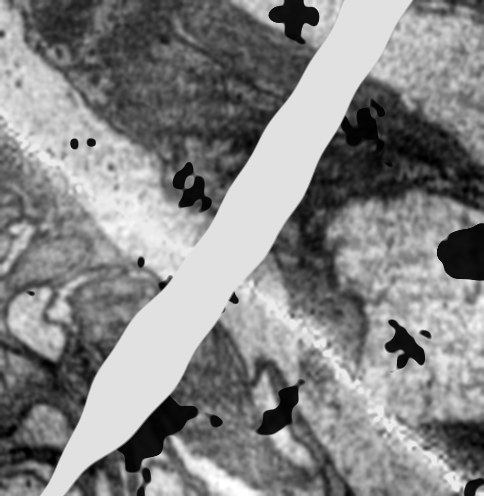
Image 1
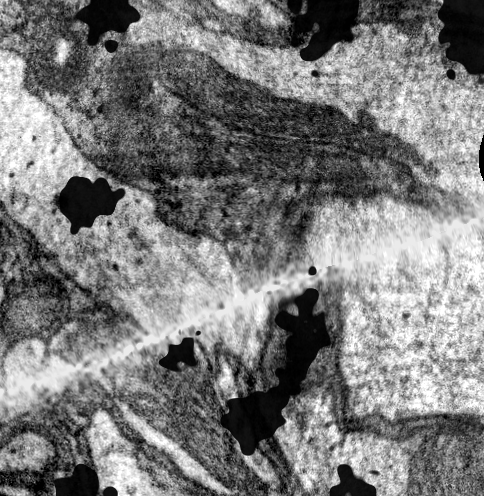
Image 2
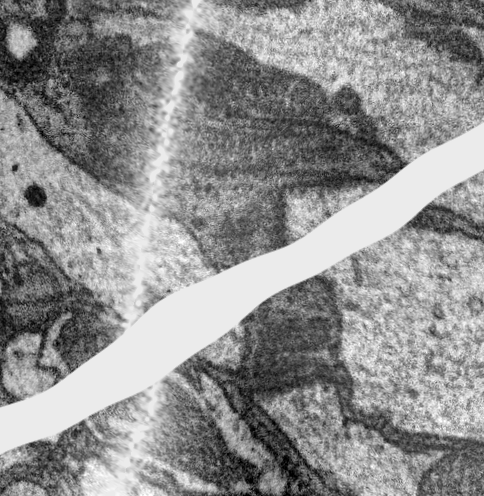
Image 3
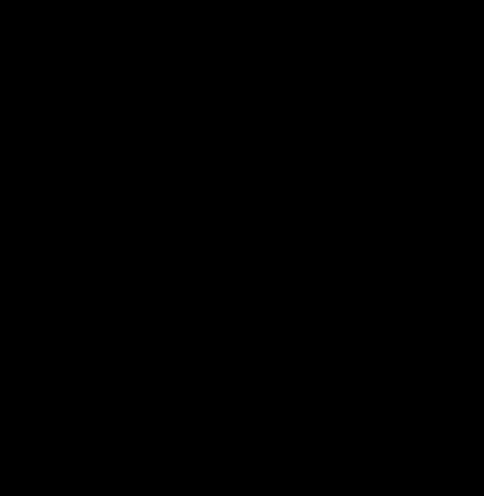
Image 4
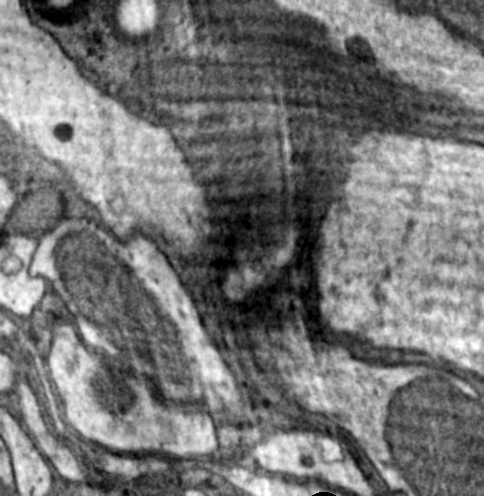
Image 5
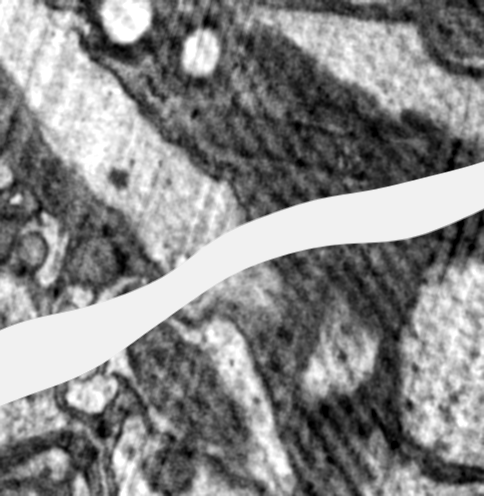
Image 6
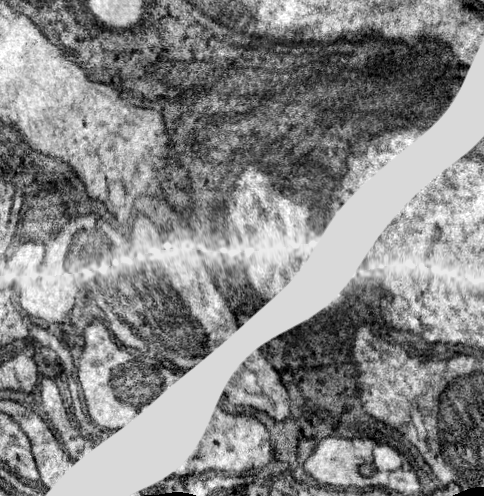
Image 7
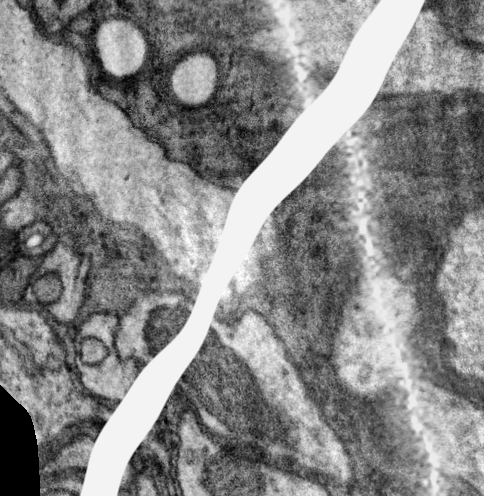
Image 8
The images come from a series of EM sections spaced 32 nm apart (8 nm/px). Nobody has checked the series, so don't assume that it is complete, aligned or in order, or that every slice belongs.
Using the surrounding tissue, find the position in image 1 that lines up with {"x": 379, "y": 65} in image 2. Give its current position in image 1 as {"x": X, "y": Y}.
{"x": 454, "y": 49}

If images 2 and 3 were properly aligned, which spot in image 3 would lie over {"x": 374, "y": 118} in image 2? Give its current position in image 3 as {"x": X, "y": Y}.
{"x": 355, "y": 98}

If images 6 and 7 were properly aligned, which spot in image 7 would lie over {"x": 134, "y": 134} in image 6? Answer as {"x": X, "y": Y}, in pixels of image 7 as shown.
{"x": 58, "y": 78}

